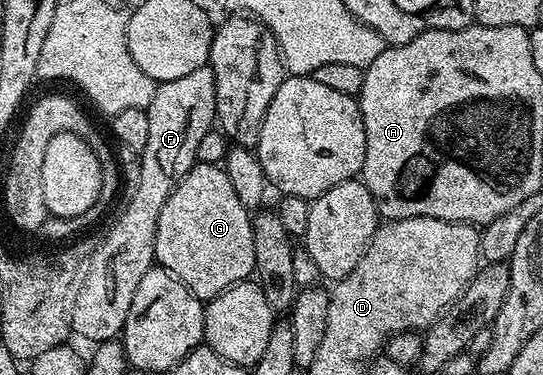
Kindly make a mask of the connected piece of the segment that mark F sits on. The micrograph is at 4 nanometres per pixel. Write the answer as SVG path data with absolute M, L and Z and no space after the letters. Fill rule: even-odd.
M208 65L201 66L187 76L160 83L147 113L147 148L139 152L141 167L137 170L137 187L117 223L106 232L102 242L96 243L71 298L69 321L72 333L86 338L89 344L114 341L124 331L135 288L139 288L139 280L154 269L153 249L159 212L163 212L163 204L167 204L167 196L171 196L179 180L197 165L199 140L203 140L203 136L215 126L217 101L212 70Z

